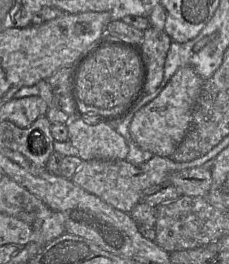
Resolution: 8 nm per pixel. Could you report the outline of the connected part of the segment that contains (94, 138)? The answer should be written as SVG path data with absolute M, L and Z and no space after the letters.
M72 118L67 123L68 141L77 149L82 161L92 159L123 160L128 154L128 145L113 126L90 125Z

